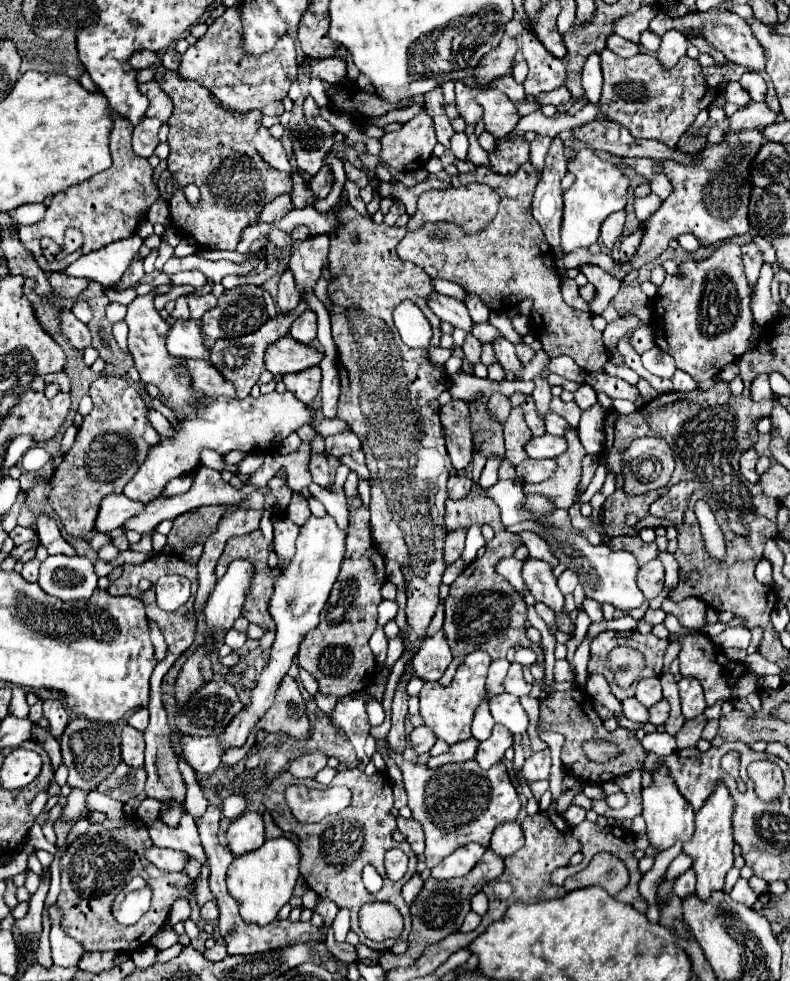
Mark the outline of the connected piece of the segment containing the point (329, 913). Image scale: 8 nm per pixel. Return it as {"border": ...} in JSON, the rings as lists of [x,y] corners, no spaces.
{"border":[[[319,900],[319,904],[317,904],[317,910],[315,910],[315,912],[319,912],[319,914],[323,916],[323,920],[325,920],[325,922],[333,922],[335,914],[339,912],[339,908],[337,908],[337,904],[335,904],[335,902],[331,902],[331,900]]]}

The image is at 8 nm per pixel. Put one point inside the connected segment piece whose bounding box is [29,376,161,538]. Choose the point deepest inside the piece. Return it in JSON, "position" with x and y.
{"position":[112,443]}

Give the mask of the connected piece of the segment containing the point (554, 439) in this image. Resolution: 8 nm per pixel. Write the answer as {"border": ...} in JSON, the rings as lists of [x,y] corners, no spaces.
{"border":[[[543,434],[543,436],[533,436],[527,444],[525,444],[525,452],[529,458],[557,458],[567,450],[567,442],[565,438],[559,436],[551,436],[551,434]]]}

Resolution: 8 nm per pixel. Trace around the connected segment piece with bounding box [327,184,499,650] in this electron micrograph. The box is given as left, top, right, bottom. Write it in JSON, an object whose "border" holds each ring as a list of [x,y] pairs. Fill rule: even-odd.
{"border":[[[469,184],[459,188],[445,188],[445,190],[429,190],[419,198],[417,214],[409,218],[409,224],[403,228],[387,226],[387,224],[375,224],[371,218],[357,214],[351,206],[343,206],[337,212],[337,218],[341,220],[341,228],[331,238],[331,250],[329,250],[329,298],[331,298],[331,330],[333,340],[339,352],[339,406],[337,406],[337,418],[347,422],[349,428],[359,436],[363,442],[365,452],[365,464],[369,468],[369,484],[371,484],[371,532],[373,540],[387,560],[397,560],[403,568],[405,576],[405,588],[407,588],[407,604],[405,604],[405,616],[407,616],[407,634],[405,634],[405,650],[413,644],[417,644],[423,636],[427,626],[431,624],[431,618],[435,614],[435,608],[439,604],[439,584],[441,576],[445,572],[445,560],[443,560],[443,540],[447,536],[447,528],[443,524],[445,514],[445,500],[447,500],[447,488],[445,482],[449,478],[451,460],[447,456],[445,444],[443,444],[443,432],[439,422],[439,394],[447,388],[445,370],[437,368],[429,362],[427,350],[423,348],[409,348],[403,344],[395,324],[393,324],[393,308],[403,302],[411,300],[415,302],[425,318],[429,320],[433,328],[431,346],[439,346],[441,330],[439,330],[439,318],[427,308],[427,296],[433,292],[431,278],[423,272],[423,268],[405,262],[397,256],[397,244],[403,240],[407,232],[417,230],[425,222],[457,222],[467,232],[479,232],[479,228],[485,228],[489,220],[497,214],[499,196],[485,184]]]}

